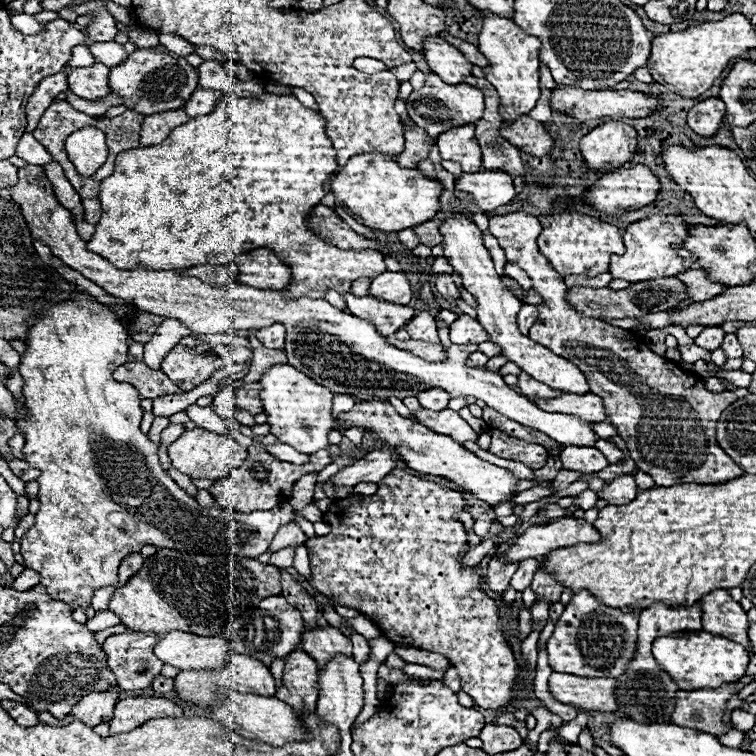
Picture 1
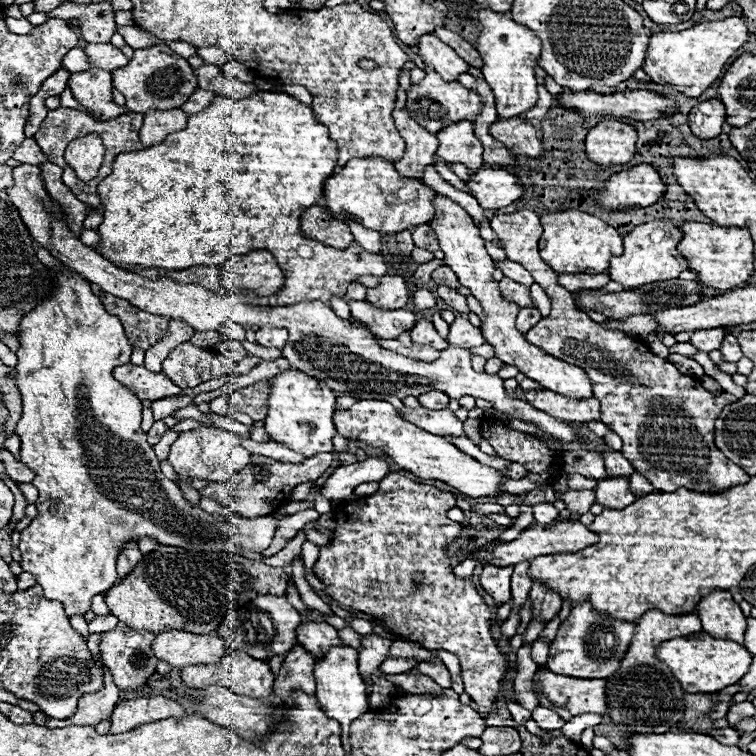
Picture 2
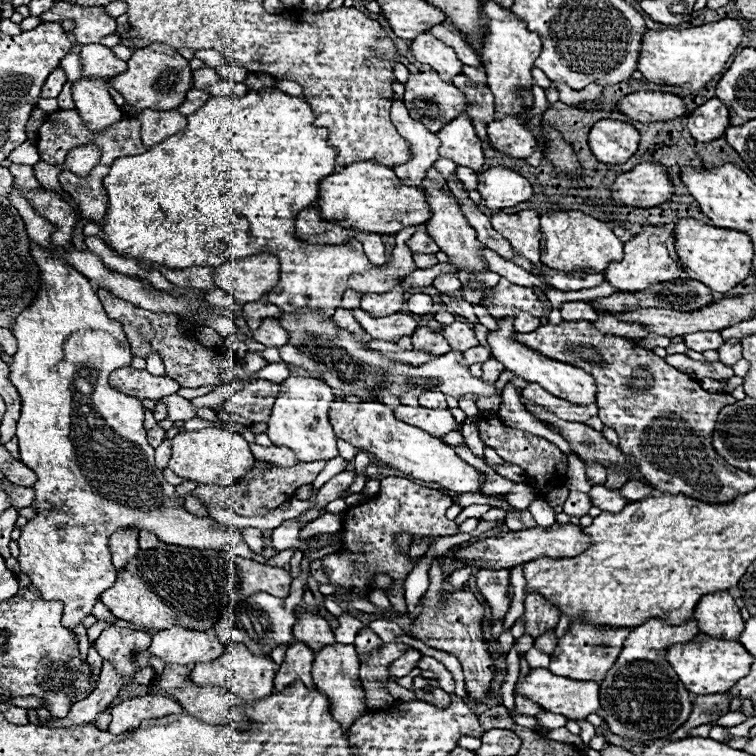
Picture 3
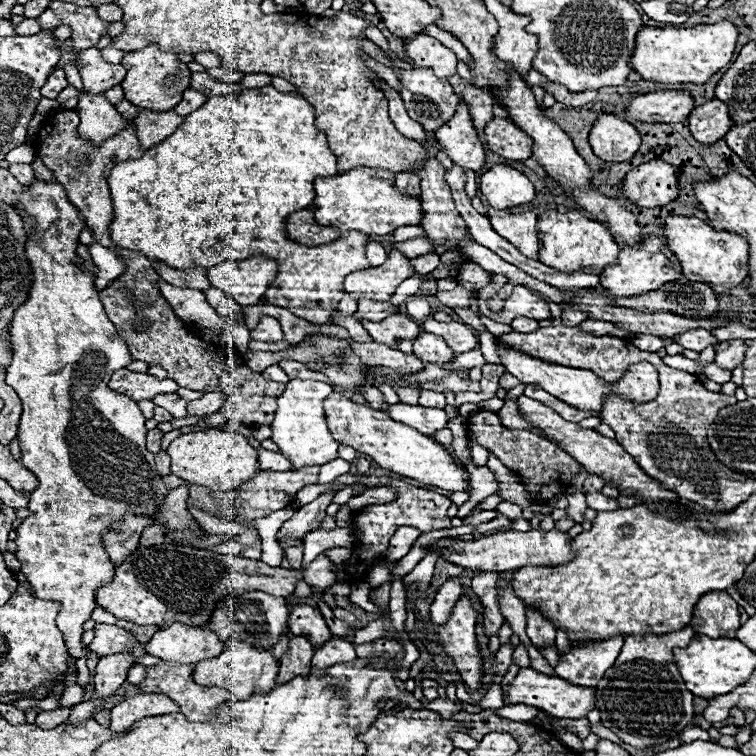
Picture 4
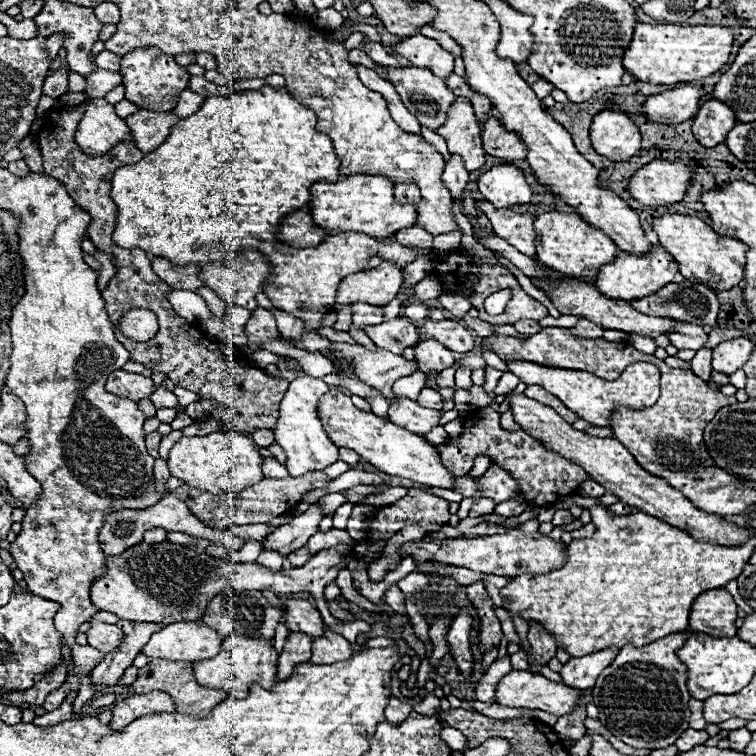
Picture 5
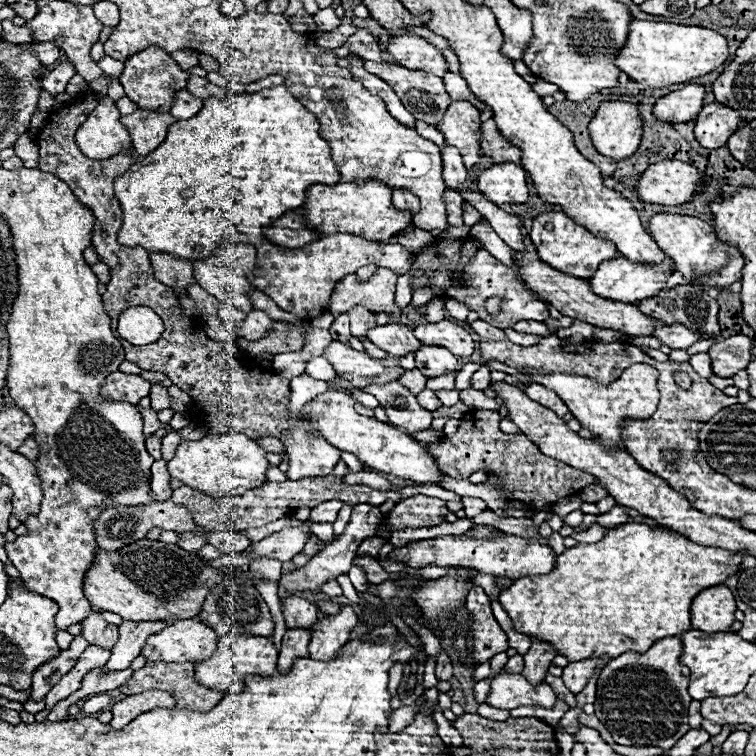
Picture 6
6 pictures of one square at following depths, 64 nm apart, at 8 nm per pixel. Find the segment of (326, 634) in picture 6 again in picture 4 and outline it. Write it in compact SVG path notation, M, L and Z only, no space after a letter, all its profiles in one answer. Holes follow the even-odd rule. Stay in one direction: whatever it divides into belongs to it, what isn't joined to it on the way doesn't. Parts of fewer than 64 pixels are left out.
M332 638L332 642L326 642L324 646L314 650L314 658L312 658L312 668L316 670L326 670L334 664L344 664L344 662L354 662L356 660L356 652L354 646L350 642L344 642L340 638Z

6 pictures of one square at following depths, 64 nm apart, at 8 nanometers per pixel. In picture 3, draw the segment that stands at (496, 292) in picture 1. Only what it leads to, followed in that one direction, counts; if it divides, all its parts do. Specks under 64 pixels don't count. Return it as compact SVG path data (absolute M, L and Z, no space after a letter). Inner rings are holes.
M430 168L430 170L426 172L426 180L422 182L424 190L428 192L428 204L430 204L430 208L432 208L432 218L426 222L426 230L428 230L428 234L432 234L432 238L434 238L436 244L440 246L440 250L446 252L448 262L456 266L456 272L466 270L466 272L470 274L468 286L470 286L472 290L478 290L478 292L482 294L482 298L490 298L490 296L492 296L492 288L486 288L486 286L476 278L476 274L488 272L488 264L486 264L486 260L482 258L484 246L478 242L476 230L474 230L474 228L468 224L468 220L464 218L464 214L462 214L458 202L456 202L448 192L440 192L438 184L446 184L446 182L444 182L444 178L442 178L440 172L436 172L434 168ZM514 316L512 318L504 318L504 320L496 320L498 328L496 330L490 330L486 340L492 348L492 356L496 360L500 360L508 370L512 370L516 376L528 380L528 382L536 382L540 384L544 390L552 392L554 396L558 398L568 398L568 402L576 402L576 404L592 404L596 402L596 384L594 384L594 378L576 368L576 366L568 366L564 362L558 362L558 360L552 360L552 358L546 358L542 356L540 352L536 350L530 350L528 346L520 344L516 338L512 338L516 334L514 330Z

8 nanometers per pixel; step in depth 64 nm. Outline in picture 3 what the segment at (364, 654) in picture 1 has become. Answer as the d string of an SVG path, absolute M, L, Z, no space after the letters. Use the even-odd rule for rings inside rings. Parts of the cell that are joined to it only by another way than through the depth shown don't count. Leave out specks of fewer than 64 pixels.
M344 612L342 616L338 616L339 627L335 629L335 640L340 644L354 644L356 634L360 628L365 627L364 624L356 617Z

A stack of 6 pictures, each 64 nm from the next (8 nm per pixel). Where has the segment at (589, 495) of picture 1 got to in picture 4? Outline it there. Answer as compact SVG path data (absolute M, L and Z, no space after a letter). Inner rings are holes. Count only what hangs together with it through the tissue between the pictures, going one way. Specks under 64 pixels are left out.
M570 492L570 494L568 494L566 514L568 514L575 523L582 523L586 508L588 508L588 504L586 504L586 494L584 494L584 492Z

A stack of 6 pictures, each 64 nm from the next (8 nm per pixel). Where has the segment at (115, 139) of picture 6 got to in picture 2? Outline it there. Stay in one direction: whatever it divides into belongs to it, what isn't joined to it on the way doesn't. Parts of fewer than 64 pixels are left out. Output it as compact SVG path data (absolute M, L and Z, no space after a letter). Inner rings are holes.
M90 68L84 72L70 74L68 80L74 96L92 112L92 118L104 122L108 118L116 118L126 112L124 106L112 102L112 82L110 72L100 68Z

